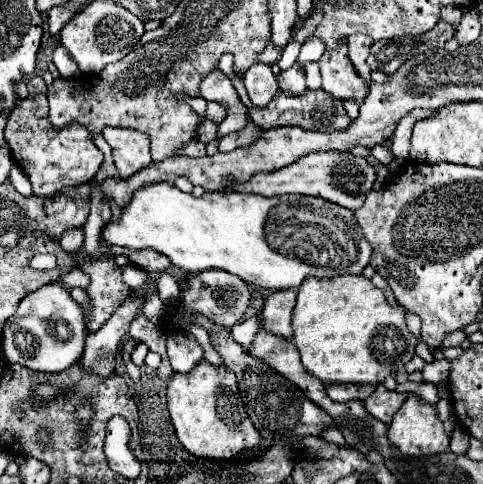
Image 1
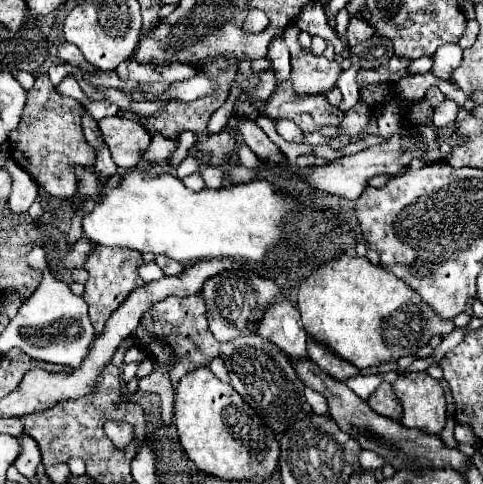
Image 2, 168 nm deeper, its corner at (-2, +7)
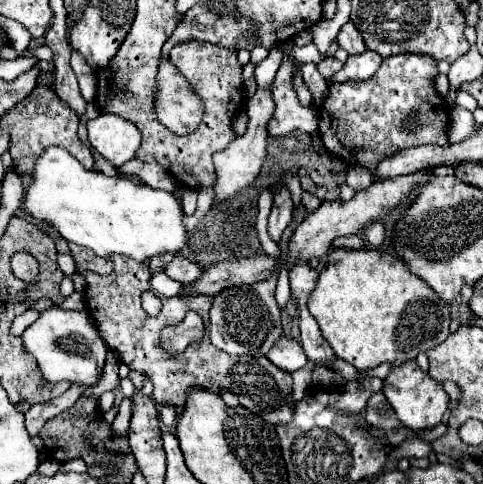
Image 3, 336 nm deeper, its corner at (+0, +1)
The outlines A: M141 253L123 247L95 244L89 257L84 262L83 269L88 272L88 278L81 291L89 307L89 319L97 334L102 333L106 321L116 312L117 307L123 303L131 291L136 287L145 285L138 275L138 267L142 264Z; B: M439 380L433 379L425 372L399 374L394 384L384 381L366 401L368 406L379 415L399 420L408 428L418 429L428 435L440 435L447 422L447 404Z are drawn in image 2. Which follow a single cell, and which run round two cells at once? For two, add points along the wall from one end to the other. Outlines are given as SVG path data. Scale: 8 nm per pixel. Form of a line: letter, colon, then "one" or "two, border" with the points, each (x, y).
A: one
B: two, border (393, 384), (392, 388), (401, 405), (399, 419)

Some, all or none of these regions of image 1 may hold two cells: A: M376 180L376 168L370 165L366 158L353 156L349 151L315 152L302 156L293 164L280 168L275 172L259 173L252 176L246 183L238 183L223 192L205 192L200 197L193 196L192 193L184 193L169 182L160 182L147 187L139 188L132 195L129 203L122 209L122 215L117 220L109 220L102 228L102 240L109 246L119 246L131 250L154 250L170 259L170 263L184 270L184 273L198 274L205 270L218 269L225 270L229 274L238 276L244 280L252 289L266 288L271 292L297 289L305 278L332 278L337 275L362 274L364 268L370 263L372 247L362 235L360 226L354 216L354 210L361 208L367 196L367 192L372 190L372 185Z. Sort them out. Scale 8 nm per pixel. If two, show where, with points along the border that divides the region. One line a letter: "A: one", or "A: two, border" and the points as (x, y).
A: two, border (231, 188), (262, 195), (314, 195), (353, 211)

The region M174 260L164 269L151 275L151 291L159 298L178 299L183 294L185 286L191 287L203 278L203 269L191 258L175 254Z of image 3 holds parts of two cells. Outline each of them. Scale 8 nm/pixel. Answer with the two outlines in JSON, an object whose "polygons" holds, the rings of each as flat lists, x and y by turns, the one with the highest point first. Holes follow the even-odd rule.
{"polygons":[[[175,254,175,256,174,260,164,269,168,277,189,287,203,278,203,269,197,262,193,262,191,258,186,259,181,254]],[[165,271,151,275,150,285,151,291,161,299,178,299,183,294,183,290,185,290,184,283,168,277]]]}

